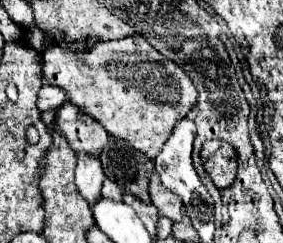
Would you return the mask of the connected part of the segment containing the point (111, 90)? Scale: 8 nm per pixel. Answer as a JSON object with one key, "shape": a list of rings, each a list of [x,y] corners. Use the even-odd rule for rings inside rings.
{"shape":[[[131,35],[117,41],[101,41],[85,53],[75,53],[71,49],[53,45],[43,53],[43,75],[51,85],[65,89],[67,99],[97,119],[111,135],[127,141],[131,147],[151,159],[161,151],[165,139],[171,137],[175,123],[183,119],[197,103],[197,89],[187,73],[155,51],[141,35]]]}

